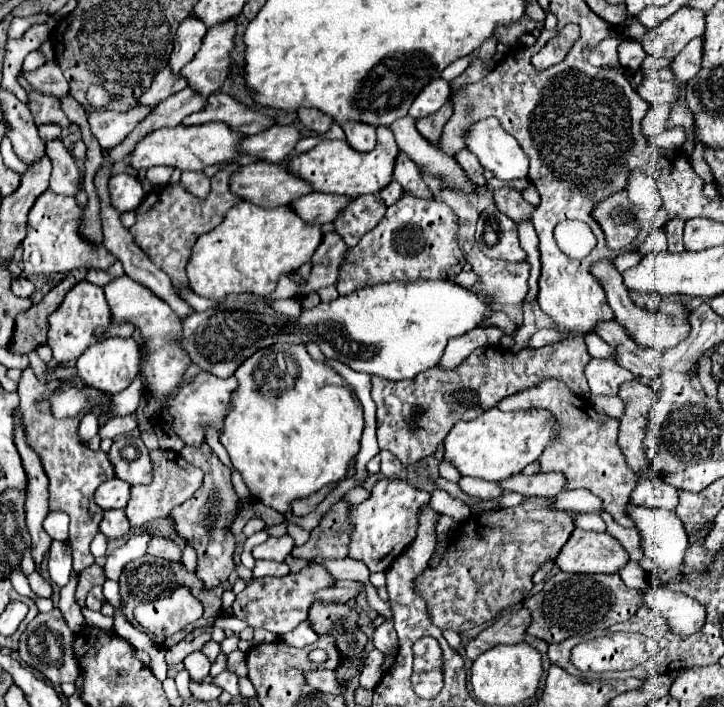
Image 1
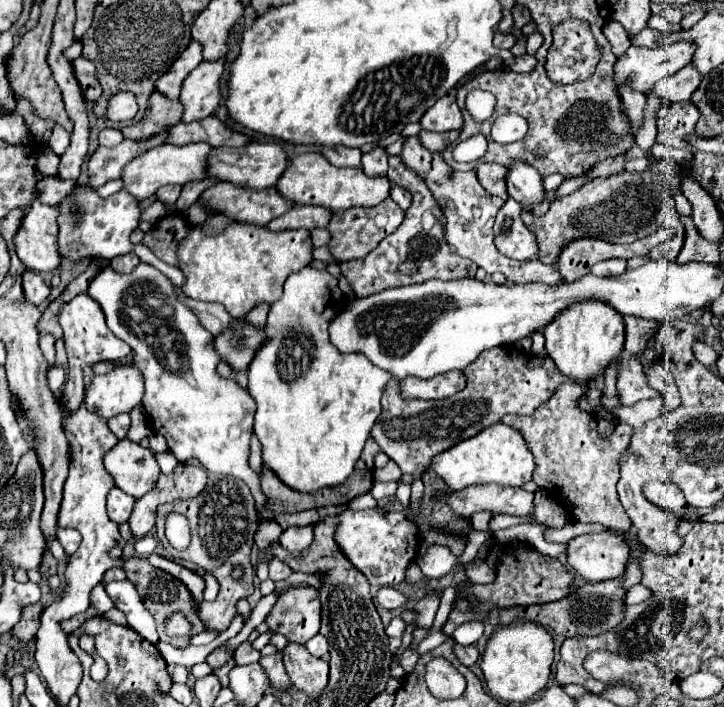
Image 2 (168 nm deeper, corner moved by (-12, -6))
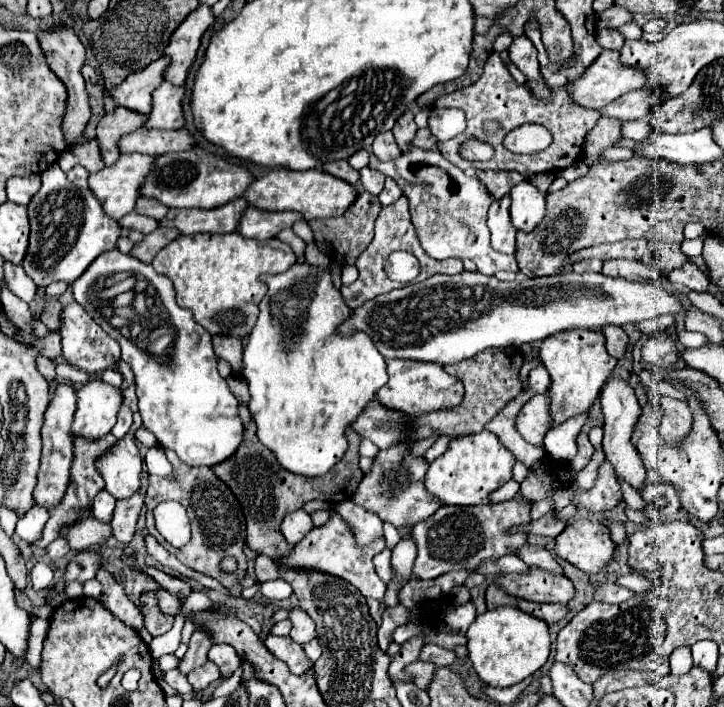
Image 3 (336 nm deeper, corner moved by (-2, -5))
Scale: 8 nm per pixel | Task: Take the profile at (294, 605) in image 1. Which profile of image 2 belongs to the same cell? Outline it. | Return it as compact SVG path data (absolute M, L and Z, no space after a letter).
M298 586L278 596L276 606L266 618L270 630L284 634L290 642L306 644L320 630L318 588Z

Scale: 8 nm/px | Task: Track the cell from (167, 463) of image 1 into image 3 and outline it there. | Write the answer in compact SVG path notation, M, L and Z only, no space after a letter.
M142 471L140 475L140 489L130 497L130 499L118 499L116 509L114 509L114 517L112 517L112 533L120 543L130 543L134 533L136 533L136 523L144 505L144 497L146 497L146 489L148 489L148 473Z

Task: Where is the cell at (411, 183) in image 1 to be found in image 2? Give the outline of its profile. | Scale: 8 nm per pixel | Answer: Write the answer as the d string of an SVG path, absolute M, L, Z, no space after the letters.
M410 136L406 138L404 142L404 148L402 148L402 158L404 162L418 172L418 176L426 176L428 168L430 168L430 160L432 160L432 152L424 150L424 146L420 144L420 138L418 136Z

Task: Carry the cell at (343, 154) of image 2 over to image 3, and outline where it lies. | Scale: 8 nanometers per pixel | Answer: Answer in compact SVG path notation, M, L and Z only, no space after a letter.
M346 159L330 161L330 163L326 163L322 169L324 169L326 173L334 175L334 177L340 177L340 179L344 179L344 181L352 183L352 185L356 185L356 183L358 183L358 171L356 171L356 169L352 169L352 167L350 167L350 163L348 163Z

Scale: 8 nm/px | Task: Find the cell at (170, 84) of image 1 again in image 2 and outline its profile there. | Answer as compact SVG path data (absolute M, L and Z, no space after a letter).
M154 92L148 100L144 118L138 124L122 126L120 132L128 140L150 140L152 136L158 136L160 132L178 124L180 116L182 116L180 100L168 100L162 94Z

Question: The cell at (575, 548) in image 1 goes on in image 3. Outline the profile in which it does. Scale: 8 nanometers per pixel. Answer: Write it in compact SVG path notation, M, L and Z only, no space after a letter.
M578 519L556 537L554 553L588 575L604 573L614 559L614 541L606 525Z

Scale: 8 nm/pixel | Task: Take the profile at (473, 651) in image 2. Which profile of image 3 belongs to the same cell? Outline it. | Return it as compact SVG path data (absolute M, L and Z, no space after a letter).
M426 643L422 647L420 659L430 661L434 665L454 665L456 663L456 653L452 649L444 649L444 647L438 647L434 643Z

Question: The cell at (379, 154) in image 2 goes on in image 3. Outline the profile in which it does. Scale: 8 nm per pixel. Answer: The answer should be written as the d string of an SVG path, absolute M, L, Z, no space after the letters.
M362 167L360 169L360 185L362 185L362 189L370 191L372 195L378 195L384 187L384 175L372 167Z

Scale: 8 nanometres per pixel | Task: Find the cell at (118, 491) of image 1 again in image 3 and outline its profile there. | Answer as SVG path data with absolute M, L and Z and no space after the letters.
M100 491L100 493L94 497L92 513L94 513L94 517L96 517L98 521L110 523L112 513L114 513L114 505L116 505L116 499L114 499L108 491Z

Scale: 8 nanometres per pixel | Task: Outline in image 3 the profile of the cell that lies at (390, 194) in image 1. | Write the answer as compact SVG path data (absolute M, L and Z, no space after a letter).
M386 179L386 185L384 185L382 193L378 195L380 203L382 203L382 205L392 205L392 203L396 203L400 197L402 197L402 189L398 187L398 183L394 183L394 179Z

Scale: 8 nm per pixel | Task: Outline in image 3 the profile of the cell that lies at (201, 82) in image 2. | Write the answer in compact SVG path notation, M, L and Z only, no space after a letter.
M164 81L154 91L154 107L148 117L146 127L154 129L180 129L184 127L184 109L182 99L186 95L186 85L172 85L170 81Z

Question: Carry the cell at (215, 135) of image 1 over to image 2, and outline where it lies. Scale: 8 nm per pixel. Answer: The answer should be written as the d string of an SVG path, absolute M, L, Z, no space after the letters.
M204 142L186 144L186 146L172 146L172 144L154 146L148 152L140 154L136 160L128 162L128 168L124 168L124 172L122 172L124 190L140 202L140 200L146 200L146 198L154 196L160 186L166 186L166 184L184 186L188 182L200 180L204 176L204 162L206 162L210 150L212 148Z

